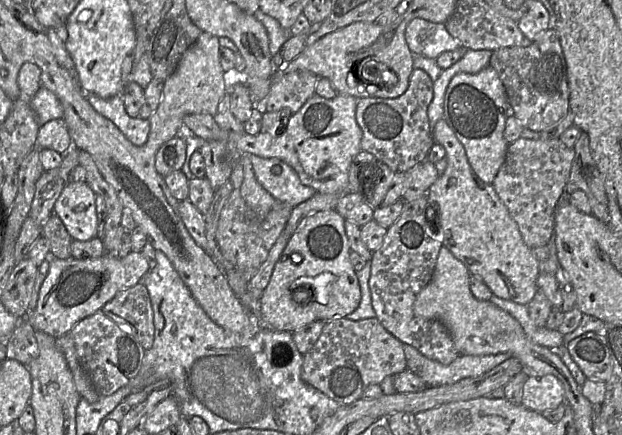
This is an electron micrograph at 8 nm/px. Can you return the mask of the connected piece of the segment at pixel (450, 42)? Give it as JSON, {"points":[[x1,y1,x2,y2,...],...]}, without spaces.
{"points":[[422,18,412,19,406,26,405,39,413,54,436,59,445,51,462,47,443,23,434,23]]}

